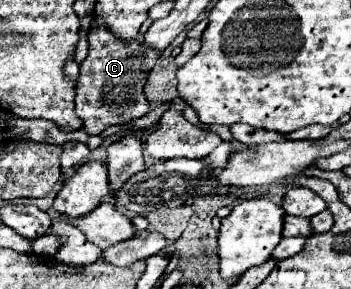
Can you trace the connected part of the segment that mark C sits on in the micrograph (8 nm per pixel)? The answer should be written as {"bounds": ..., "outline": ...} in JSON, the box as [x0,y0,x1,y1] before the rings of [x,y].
{"bounds":[76,23,162,135],"outline":[[[92,23],[88,39],[90,53],[80,65],[80,79],[76,83],[76,115],[84,121],[86,133],[98,135],[110,125],[124,125],[148,113],[150,107],[142,89],[148,71],[162,51],[150,49],[142,41],[120,41],[98,23]]]}

